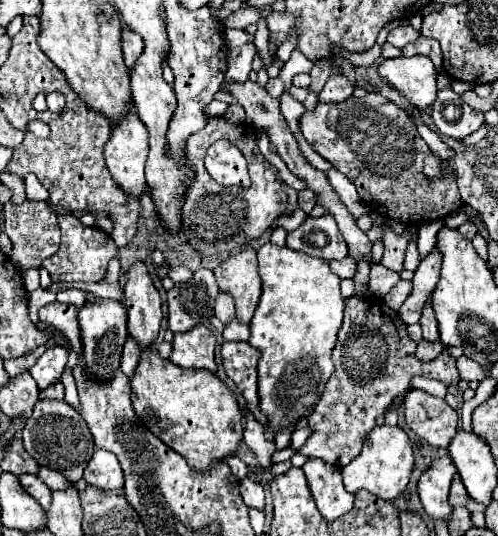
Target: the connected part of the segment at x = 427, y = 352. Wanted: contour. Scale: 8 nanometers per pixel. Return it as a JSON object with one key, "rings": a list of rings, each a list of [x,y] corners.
{"rings":[[[421,341],[419,345],[417,345],[417,357],[421,359],[421,361],[433,361],[439,353],[443,351],[443,345],[439,343],[439,345],[427,345],[427,341]]]}

